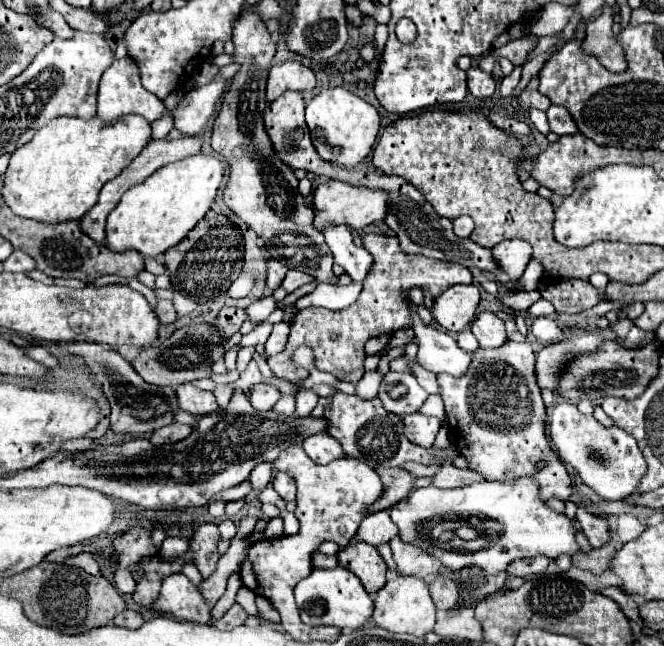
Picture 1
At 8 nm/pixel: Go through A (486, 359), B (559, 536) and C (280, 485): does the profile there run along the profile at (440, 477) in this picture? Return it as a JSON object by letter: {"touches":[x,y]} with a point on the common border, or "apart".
{"A":{"touches":[476,472]},"B":{"touches":[458,487]},"C":"apart"}

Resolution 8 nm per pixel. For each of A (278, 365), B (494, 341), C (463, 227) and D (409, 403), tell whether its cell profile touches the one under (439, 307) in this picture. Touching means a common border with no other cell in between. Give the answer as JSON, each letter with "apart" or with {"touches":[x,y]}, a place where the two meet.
{"A":{"touches":[453,285]},"B":{"touches":[473,318]},"C":"apart","D":"apart"}

